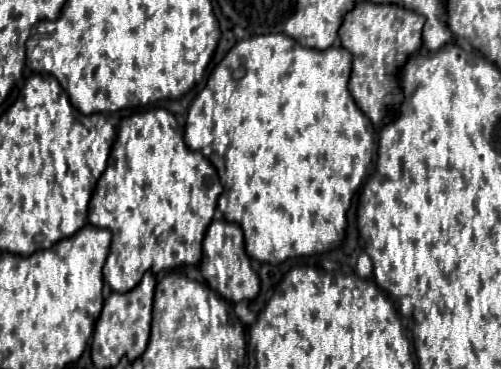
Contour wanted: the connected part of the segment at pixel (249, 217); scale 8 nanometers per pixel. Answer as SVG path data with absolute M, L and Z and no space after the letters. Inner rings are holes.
M261 34L261 36L251 36L247 40L237 42L225 54L225 58L211 70L205 88L193 98L193 102L187 110L187 122L185 122L185 132L183 132L185 142L191 150L203 152L203 156L207 156L209 162L217 168L217 172L221 176L221 184L223 184L223 192L218 198L217 208L223 212L225 220L237 222L243 228L245 250L251 258L255 258L259 262L281 264L293 256L311 256L311 254L325 252L325 250L339 246L339 242L345 234L345 224L347 224L345 214L351 206L351 198L361 188L363 180L367 178L367 174L371 170L373 132L375 132L369 118L359 110L359 106L355 104L355 100L349 94L349 88L347 88L349 74L351 74L351 52L343 50L343 46L331 46L321 52L315 48L303 48L293 38L287 38L285 34ZM281 198L291 198L291 218L289 218L289 202L285 202L287 206L283 208L283 220L281 220L281 216L275 218L273 212L279 210L277 204L281 206Z

